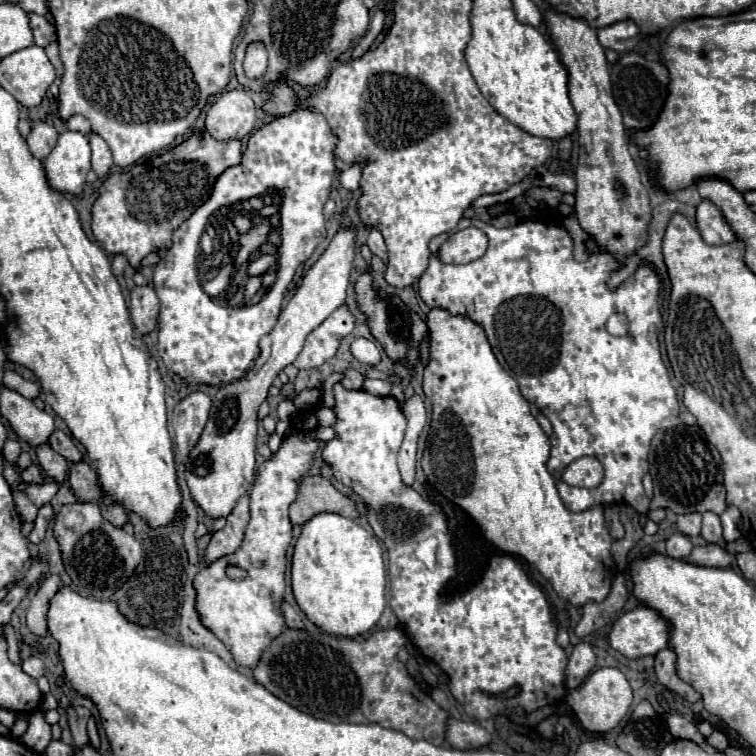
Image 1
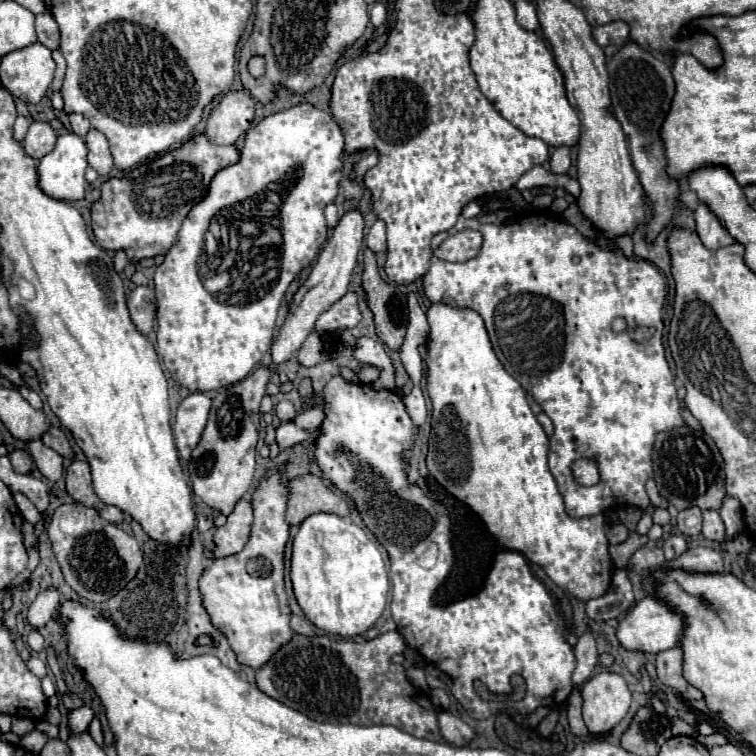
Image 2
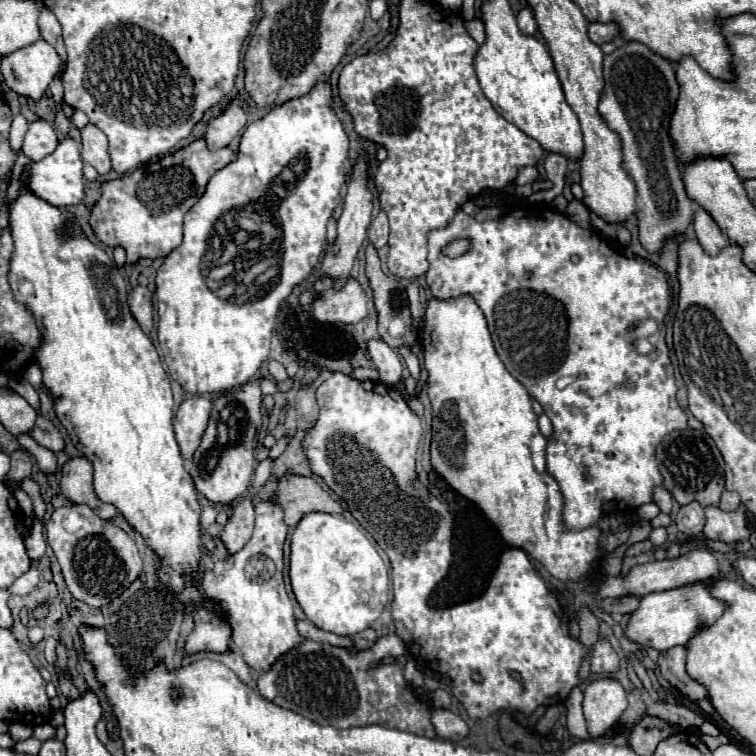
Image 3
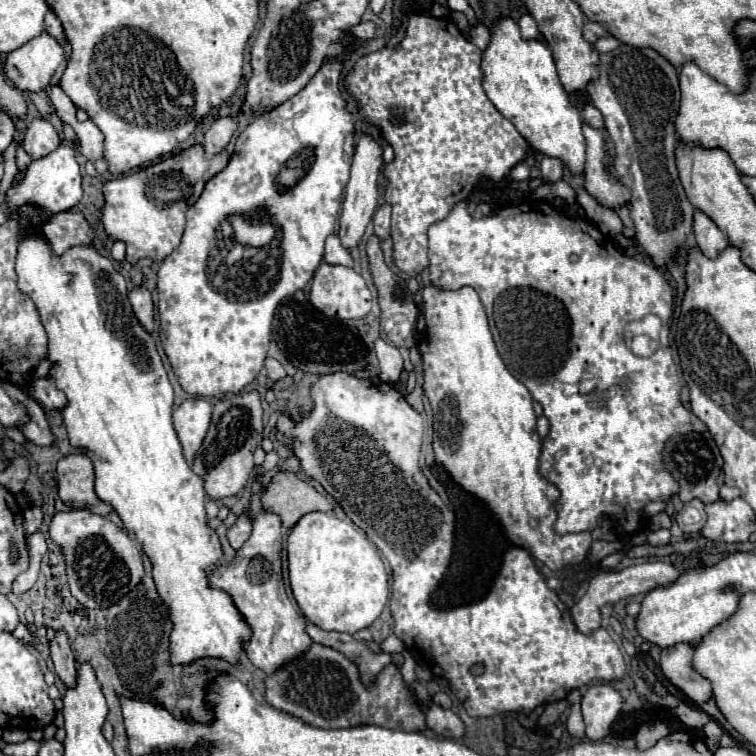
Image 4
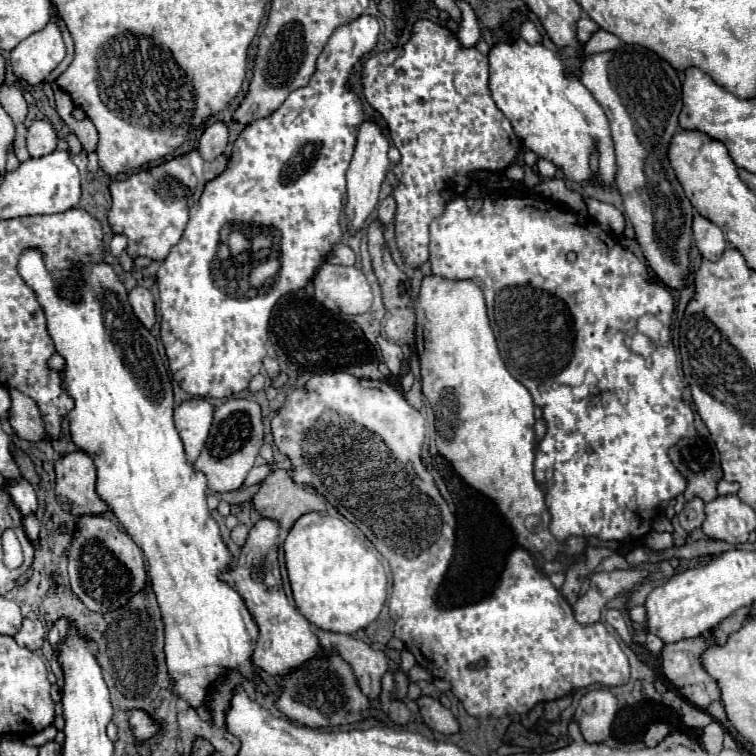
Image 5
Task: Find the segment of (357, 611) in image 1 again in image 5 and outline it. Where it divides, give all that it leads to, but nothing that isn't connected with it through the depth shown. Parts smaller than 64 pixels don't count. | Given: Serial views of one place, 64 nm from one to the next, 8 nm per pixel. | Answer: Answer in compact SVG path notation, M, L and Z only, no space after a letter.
M334 507L333 513L300 516L286 536L284 552L294 602L310 624L328 632L354 634L378 618L388 594L386 578L392 578L388 561Z

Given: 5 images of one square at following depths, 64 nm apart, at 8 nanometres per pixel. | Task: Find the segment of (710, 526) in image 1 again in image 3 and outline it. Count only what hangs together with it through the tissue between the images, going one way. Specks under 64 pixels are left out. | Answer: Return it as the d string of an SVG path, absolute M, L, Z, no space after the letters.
M708 506L704 508L706 526L704 538L708 540L722 540L722 542L736 542L750 536L750 516L746 508L738 508L736 512L722 512L720 508Z

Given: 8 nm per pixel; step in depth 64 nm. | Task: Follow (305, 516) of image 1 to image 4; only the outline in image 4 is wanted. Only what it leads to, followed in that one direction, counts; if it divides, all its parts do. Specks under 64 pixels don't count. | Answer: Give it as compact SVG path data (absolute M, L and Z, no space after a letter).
M286 470L274 476L274 480L270 482L262 496L262 504L264 510L278 514L286 528L292 528L308 512L334 510L332 500L326 494L322 494L308 480Z

